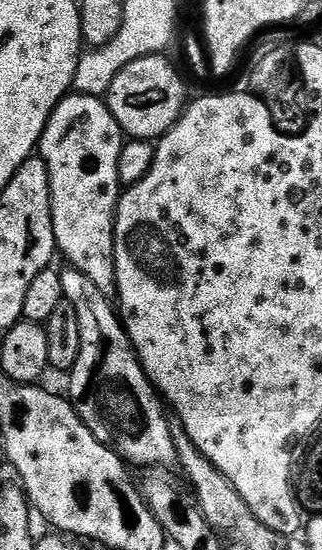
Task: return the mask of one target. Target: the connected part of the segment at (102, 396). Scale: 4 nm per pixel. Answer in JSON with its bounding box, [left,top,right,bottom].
[61,267,177,470]

